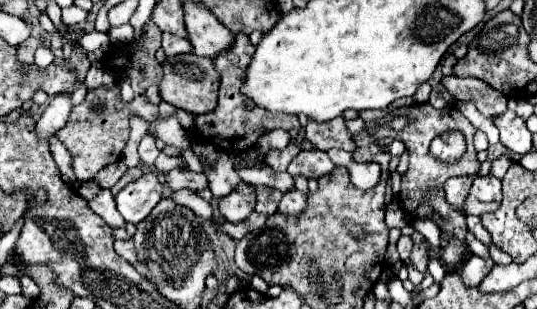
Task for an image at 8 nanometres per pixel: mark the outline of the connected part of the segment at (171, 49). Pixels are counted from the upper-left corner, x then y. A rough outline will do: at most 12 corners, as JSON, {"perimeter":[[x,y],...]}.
{"perimeter":[[162,34],[166,56],[188,54],[192,46],[186,38]]}

